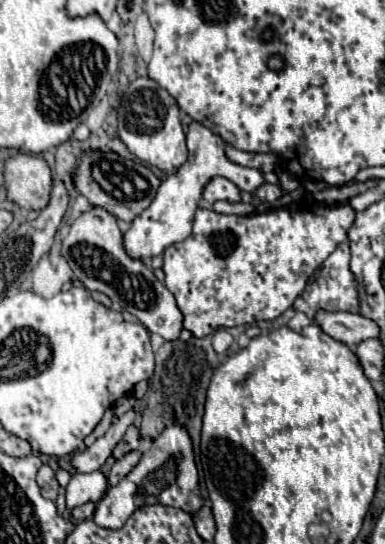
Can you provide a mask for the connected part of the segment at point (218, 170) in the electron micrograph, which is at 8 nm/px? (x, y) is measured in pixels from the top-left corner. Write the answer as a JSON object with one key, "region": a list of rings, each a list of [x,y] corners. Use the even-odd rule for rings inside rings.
{"region":[[[191,122],[187,130],[187,148],[189,158],[187,162],[171,174],[167,180],[161,182],[155,202],[131,224],[131,230],[125,232],[123,242],[127,254],[133,258],[145,258],[145,256],[159,256],[163,250],[175,242],[181,242],[183,238],[191,236],[195,212],[199,208],[199,202],[203,200],[203,190],[215,176],[225,176],[231,182],[235,182],[241,191],[255,192],[265,180],[263,172],[257,168],[245,168],[235,162],[231,162],[225,154],[225,142],[219,134],[205,128],[201,122]]]}

